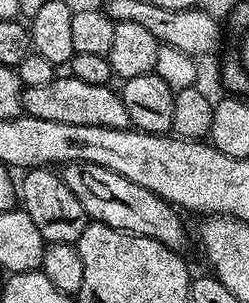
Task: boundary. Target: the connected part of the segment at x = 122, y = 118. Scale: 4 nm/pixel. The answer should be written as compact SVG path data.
M70 74L57 75L50 82L46 82L46 86L25 88L22 99L27 115L42 118L46 122L70 122L70 126L102 126L103 128L126 128L130 124L126 106L115 87L78 82L78 78Z

